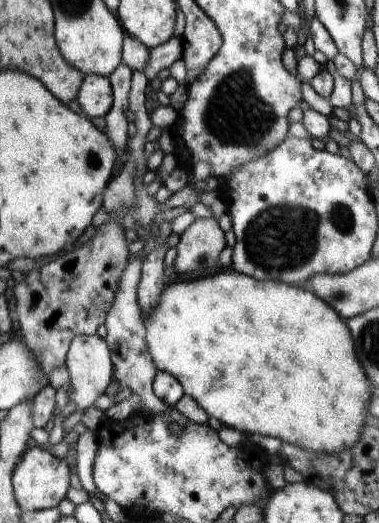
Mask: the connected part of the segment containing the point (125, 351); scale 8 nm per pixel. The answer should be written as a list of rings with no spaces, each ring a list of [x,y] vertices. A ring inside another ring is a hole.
[[[135,255],[129,258],[126,269],[121,277],[119,288],[117,289],[113,306],[107,313],[106,321],[103,323],[107,329],[106,338],[103,340],[110,350],[110,357],[113,363],[113,379],[119,382],[120,391],[130,389],[130,392],[140,395],[141,404],[139,413],[143,414],[147,410],[147,418],[160,415],[168,411],[164,401],[158,399],[153,392],[153,381],[156,375],[156,366],[148,353],[146,343],[146,328],[143,323],[143,315],[137,302],[137,285],[141,276],[142,260],[135,259]]]

